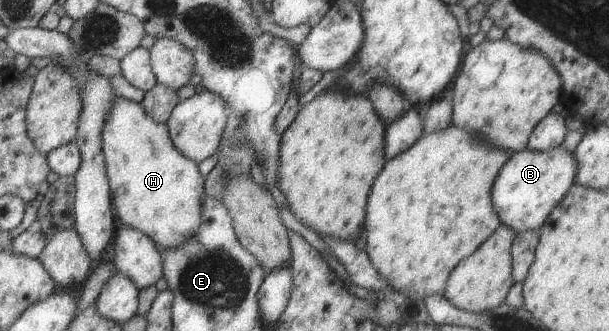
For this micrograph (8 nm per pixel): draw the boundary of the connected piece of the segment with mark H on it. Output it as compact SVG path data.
M119 96L113 100L111 112L103 124L103 154L105 168L112 190L113 206L116 218L129 228L135 228L149 236L161 250L179 248L187 238L199 232L203 224L204 176L199 171L198 162L183 156L179 152L169 134L167 123L155 122L141 103L136 103Z

